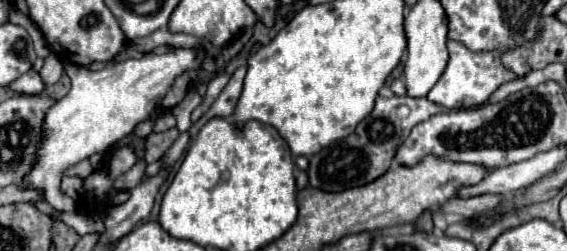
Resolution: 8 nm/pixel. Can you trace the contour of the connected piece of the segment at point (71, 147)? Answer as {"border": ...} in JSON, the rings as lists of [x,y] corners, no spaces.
{"border":[[[175,49],[173,53],[165,53],[165,55],[145,55],[143,59],[127,59],[123,63],[109,63],[101,71],[89,71],[81,65],[67,63],[65,73],[69,73],[69,77],[71,77],[71,91],[65,97],[57,99],[55,105],[51,105],[49,111],[45,113],[45,119],[41,125],[41,143],[37,147],[35,163],[29,169],[29,175],[25,175],[21,187],[43,191],[45,201],[59,211],[75,210],[76,201],[60,191],[63,171],[67,167],[91,157],[93,153],[103,153],[113,143],[117,143],[119,139],[129,135],[133,131],[133,127],[137,123],[145,121],[149,117],[149,113],[157,107],[157,103],[163,99],[167,89],[173,85],[173,79],[177,75],[181,75],[183,71],[199,69],[201,63],[203,63],[203,57],[197,57],[197,49]]]}

